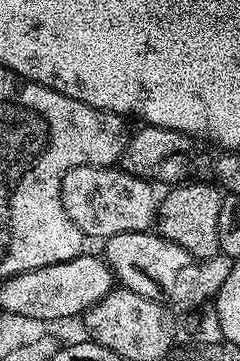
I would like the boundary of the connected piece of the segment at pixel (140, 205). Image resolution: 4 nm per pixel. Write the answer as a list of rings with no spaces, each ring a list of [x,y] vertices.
[[[106,165],[73,167],[73,171],[69,171],[61,183],[61,203],[65,207],[65,215],[69,215],[69,219],[73,219],[77,223],[84,238],[100,237],[100,239],[106,239],[122,233],[146,233],[156,224],[160,203],[157,193],[155,197],[156,186],[154,184],[151,186],[147,181],[150,180],[146,176],[128,173],[122,167],[108,167]]]

